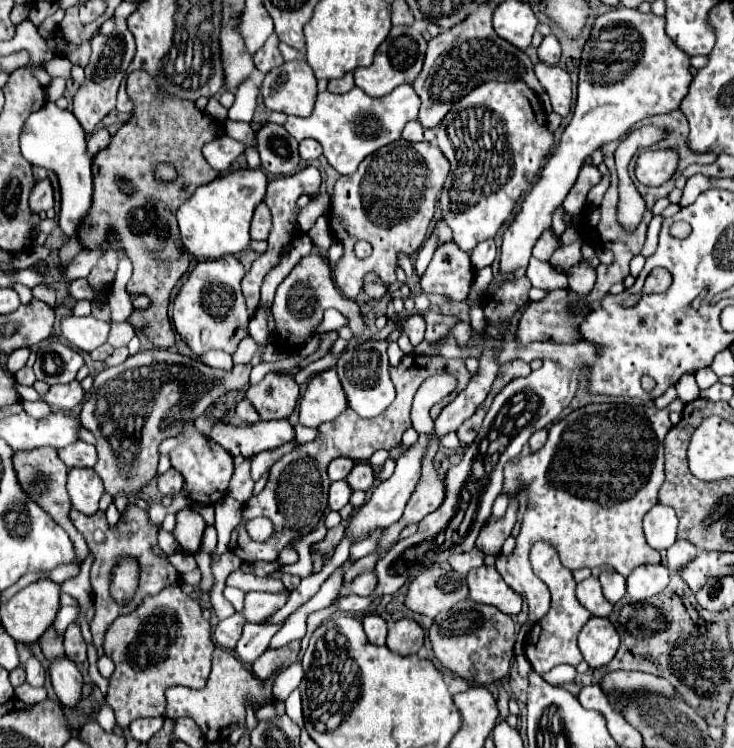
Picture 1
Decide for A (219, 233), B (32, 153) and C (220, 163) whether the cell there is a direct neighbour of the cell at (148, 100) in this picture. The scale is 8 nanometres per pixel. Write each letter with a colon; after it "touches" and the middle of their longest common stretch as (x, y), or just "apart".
A: touches (178, 210)
B: touches (91, 199)
C: touches (206, 159)

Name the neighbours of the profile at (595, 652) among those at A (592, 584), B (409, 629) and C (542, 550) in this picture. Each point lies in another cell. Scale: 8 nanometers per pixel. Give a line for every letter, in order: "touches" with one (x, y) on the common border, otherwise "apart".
A: touches (599, 617)
B: apart
C: touches (577, 639)

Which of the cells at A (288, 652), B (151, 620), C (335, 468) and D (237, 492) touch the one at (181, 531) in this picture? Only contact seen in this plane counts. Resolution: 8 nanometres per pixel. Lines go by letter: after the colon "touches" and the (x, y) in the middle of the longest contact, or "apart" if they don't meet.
A: apart
B: apart
C: apart
D: apart

